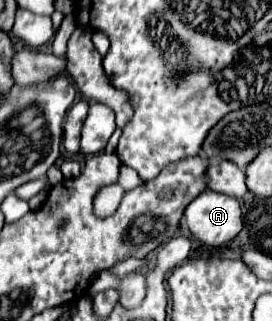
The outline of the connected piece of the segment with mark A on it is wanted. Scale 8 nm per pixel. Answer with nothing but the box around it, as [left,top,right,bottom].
[185,189,243,245]

